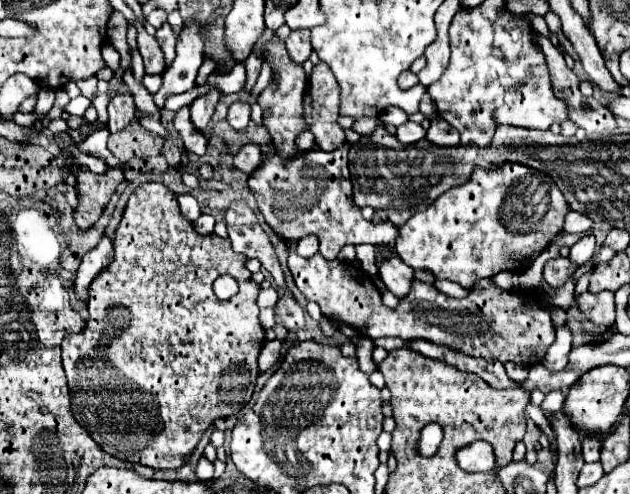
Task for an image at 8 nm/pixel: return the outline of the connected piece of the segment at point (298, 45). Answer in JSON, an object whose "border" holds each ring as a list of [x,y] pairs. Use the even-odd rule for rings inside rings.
{"border":[[[309,29],[291,31],[291,35],[285,41],[285,47],[291,61],[295,61],[297,65],[303,65],[311,55],[311,31]]]}

